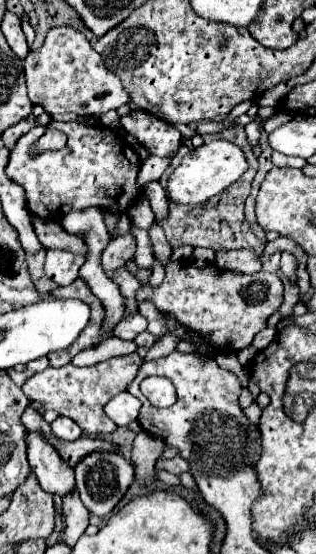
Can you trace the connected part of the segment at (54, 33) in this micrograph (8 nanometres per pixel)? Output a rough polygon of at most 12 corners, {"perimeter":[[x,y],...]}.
{"perimeter":[[53,27],[23,67],[49,115],[129,103],[85,35]]}

